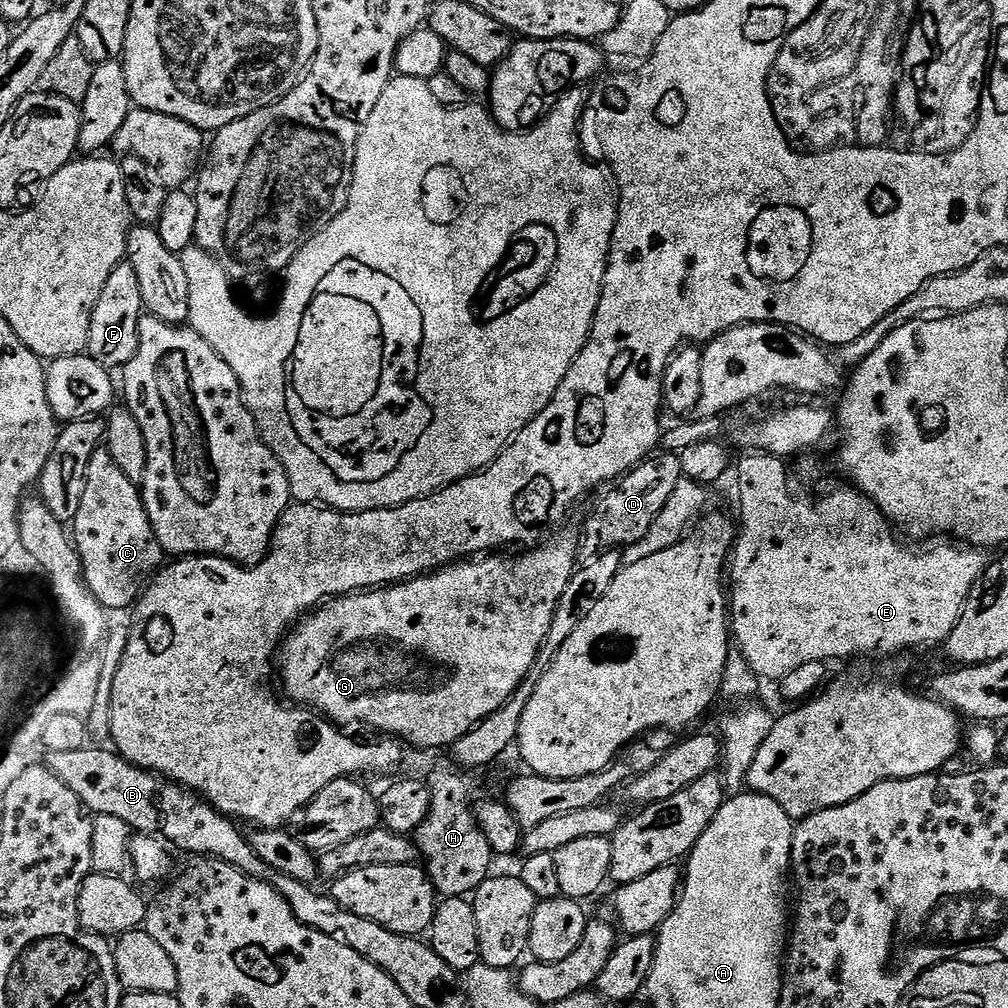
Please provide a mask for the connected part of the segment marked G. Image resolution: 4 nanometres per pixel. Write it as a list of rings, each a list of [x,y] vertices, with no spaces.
[[[560,532],[553,540],[545,539],[539,546],[529,547],[521,556],[508,556],[512,554],[481,554],[475,558],[465,558],[455,564],[449,564],[442,568],[437,568],[434,572],[429,572],[423,576],[413,576],[411,580],[402,580],[399,584],[390,584],[382,588],[374,588],[362,592],[354,592],[350,596],[338,596],[329,599],[327,602],[319,605],[315,610],[303,615],[296,621],[294,627],[284,637],[278,649],[278,661],[280,660],[280,668],[278,664],[278,676],[280,672],[280,680],[284,683],[284,688],[288,691],[287,699],[295,702],[297,705],[305,708],[311,708],[320,713],[321,716],[332,721],[337,726],[348,726],[344,724],[369,724],[372,728],[377,728],[377,733],[383,734],[388,738],[395,738],[405,745],[413,744],[416,748],[444,748],[447,749],[454,742],[458,742],[458,738],[462,738],[469,730],[475,728],[476,725],[483,722],[490,714],[494,714],[494,710],[502,707],[509,698],[514,694],[516,687],[521,684],[527,677],[530,669],[535,668],[536,659],[540,653],[542,642],[546,638],[546,634],[550,634],[550,622],[554,618],[554,610],[558,606],[558,598],[562,598],[562,593],[566,591],[566,586],[570,586],[570,578],[575,574],[578,567],[578,536],[573,532]]]

